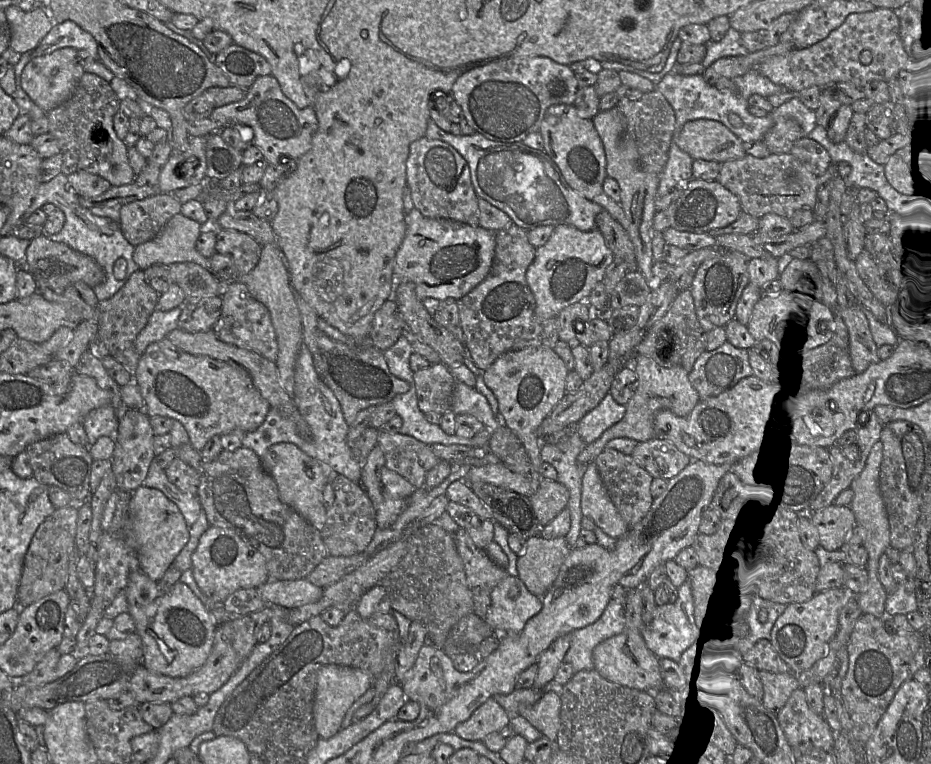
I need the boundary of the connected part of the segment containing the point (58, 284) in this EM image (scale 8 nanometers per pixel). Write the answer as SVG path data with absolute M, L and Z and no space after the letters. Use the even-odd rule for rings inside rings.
M44 233L30 241L26 250L26 267L24 268L35 277L37 289L39 287L64 289L80 281L93 288L105 280L105 272L95 259L63 243L51 241Z

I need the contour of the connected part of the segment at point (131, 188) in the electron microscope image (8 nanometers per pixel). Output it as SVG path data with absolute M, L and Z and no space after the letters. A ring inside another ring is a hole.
M132 182L122 186L111 186L106 192L93 198L79 197L79 204L87 209L106 207L113 204L120 205L121 208L125 204L142 200L156 193L160 193L158 188L139 186Z

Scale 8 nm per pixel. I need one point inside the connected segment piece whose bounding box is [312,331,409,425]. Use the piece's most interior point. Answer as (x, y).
(359, 377)

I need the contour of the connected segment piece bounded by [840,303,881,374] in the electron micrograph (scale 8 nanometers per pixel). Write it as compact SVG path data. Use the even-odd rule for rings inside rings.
M856 303L840 311L840 317L848 328L850 358L856 374L881 361L863 307Z

